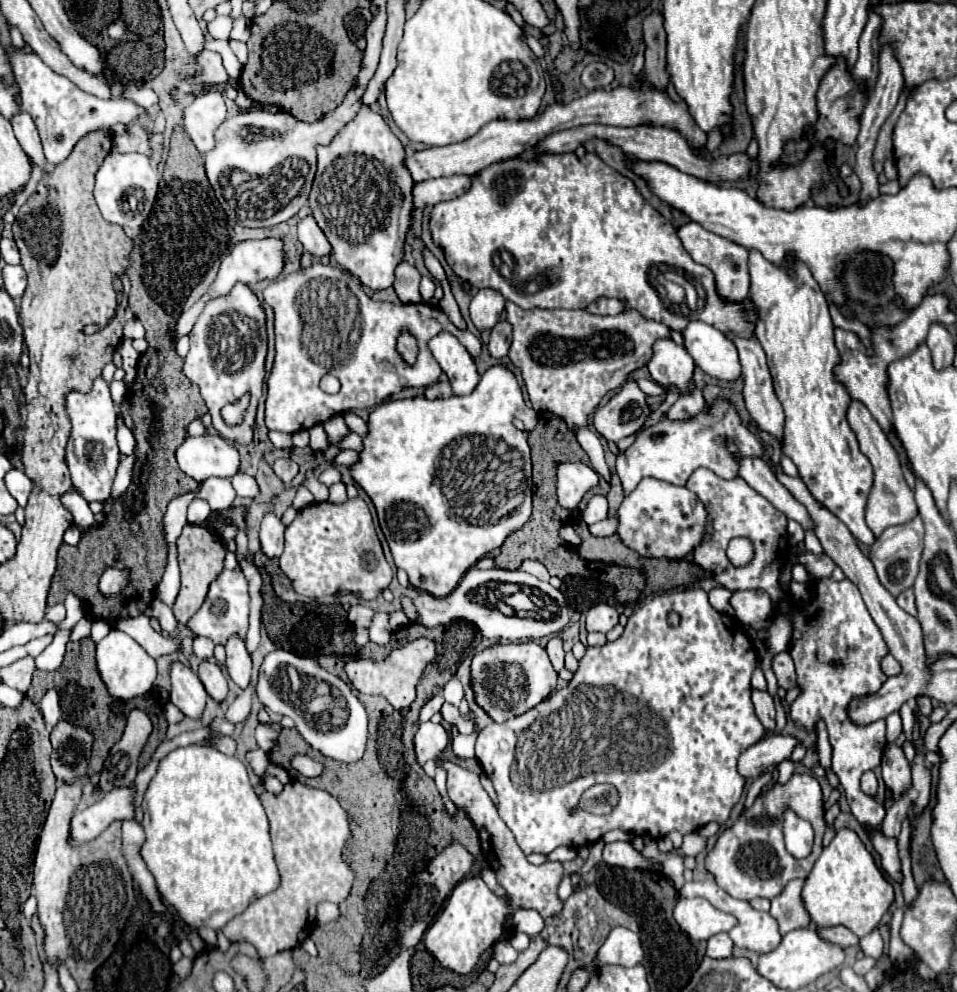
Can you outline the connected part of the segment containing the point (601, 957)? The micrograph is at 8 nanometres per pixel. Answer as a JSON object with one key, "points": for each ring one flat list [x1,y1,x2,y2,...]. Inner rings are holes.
{"points":[[617,926,611,930,601,950,597,952,597,966,621,964,621,966,637,966,645,958,645,950,641,946,639,934,625,926]]}

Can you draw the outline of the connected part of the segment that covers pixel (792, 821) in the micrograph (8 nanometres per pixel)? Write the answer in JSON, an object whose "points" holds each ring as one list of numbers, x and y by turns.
{"points":[[787,809,783,816,783,828,787,852,795,858,807,858,813,846,813,828,809,826,809,822,799,822,797,814]]}

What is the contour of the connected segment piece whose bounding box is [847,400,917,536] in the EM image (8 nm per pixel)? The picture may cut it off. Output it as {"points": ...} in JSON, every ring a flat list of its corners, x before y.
{"points":[[853,400,849,404,849,424,853,426,853,432,857,434,861,452,871,460,873,468,875,468,875,482,869,494,869,502,867,502,867,524,873,530,875,536,879,536,885,528,889,526,899,526,899,524,907,524,917,516,917,506,913,502,913,492,905,482,903,470,901,470,901,462,899,456,895,452,895,448,891,446,891,442,887,440,885,432,881,430,881,426,877,426,875,418,869,414,869,410,865,408,865,404]]}

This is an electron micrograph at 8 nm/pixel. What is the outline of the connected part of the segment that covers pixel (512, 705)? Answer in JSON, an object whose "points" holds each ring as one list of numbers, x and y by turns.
{"points":[[535,642,495,644,493,648,475,654,471,664,471,678,477,702,495,722,505,722,507,718,519,716,537,706,557,684,557,672,545,654,545,648]]}

